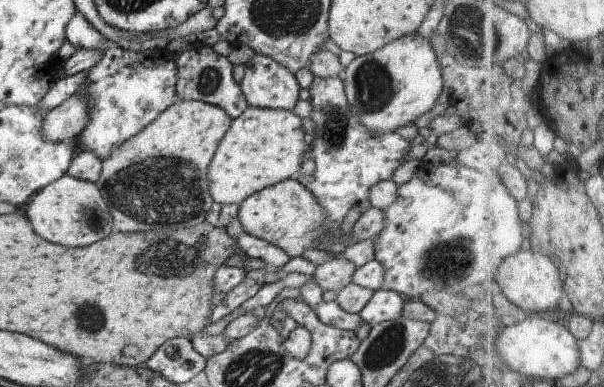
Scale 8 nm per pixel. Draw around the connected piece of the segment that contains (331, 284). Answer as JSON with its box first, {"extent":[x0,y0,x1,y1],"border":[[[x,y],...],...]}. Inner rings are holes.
{"extent":[313,253,356,293],"border":[[[340,253],[338,256],[334,255],[330,261],[317,266],[313,278],[323,291],[334,290],[338,293],[352,282],[356,270],[356,266]]]}

